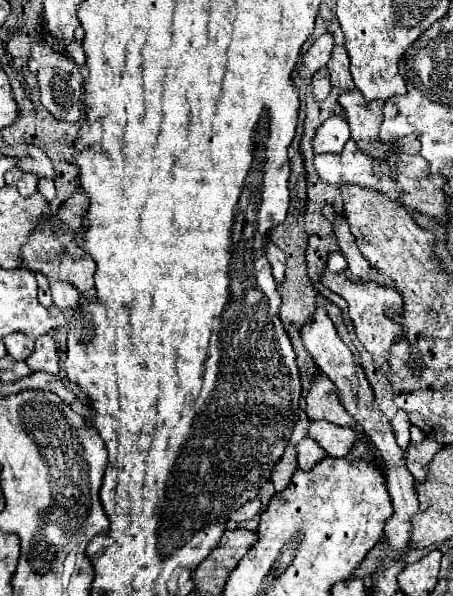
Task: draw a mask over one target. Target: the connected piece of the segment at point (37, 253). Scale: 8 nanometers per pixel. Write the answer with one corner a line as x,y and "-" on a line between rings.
79,187
67,201
59,205
49,217
43,217
35,229
35,233
29,235
29,241
21,249
23,267
31,269
35,273
43,273
49,281
67,281
79,289
79,293
87,299
95,297
93,287
93,273
95,273
95,261
91,255
83,249
81,237
85,235
85,223
83,217
89,207
89,195

